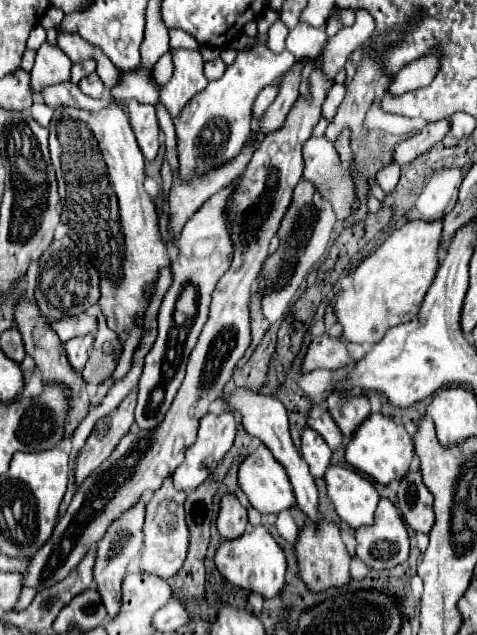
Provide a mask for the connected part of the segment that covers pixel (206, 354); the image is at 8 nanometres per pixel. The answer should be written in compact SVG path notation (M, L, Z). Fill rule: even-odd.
M315 59L311 73L311 101L299 97L291 107L283 129L279 129L279 133L271 133L267 141L261 141L247 165L243 185L239 185L239 197L235 197L235 221L231 221L231 227L235 229L233 263L211 293L209 319L189 355L183 385L179 387L179 393L163 423L153 431L127 433L109 459L79 485L65 515L59 519L55 533L27 565L27 571L23 573L23 587L45 589L63 581L79 565L85 553L97 545L99 537L103 537L107 531L107 525L111 525L111 521L115 521L123 509L129 509L139 497L147 497L157 491L165 477L169 477L183 463L185 449L197 437L201 417L209 411L209 405L221 397L237 361L245 355L251 343L247 309L251 299L249 289L261 271L261 265L269 253L271 237L277 233L283 213L291 203L291 193L303 175L301 145L313 135L313 129L319 123L321 105L329 87L331 83L321 71L321 61Z

